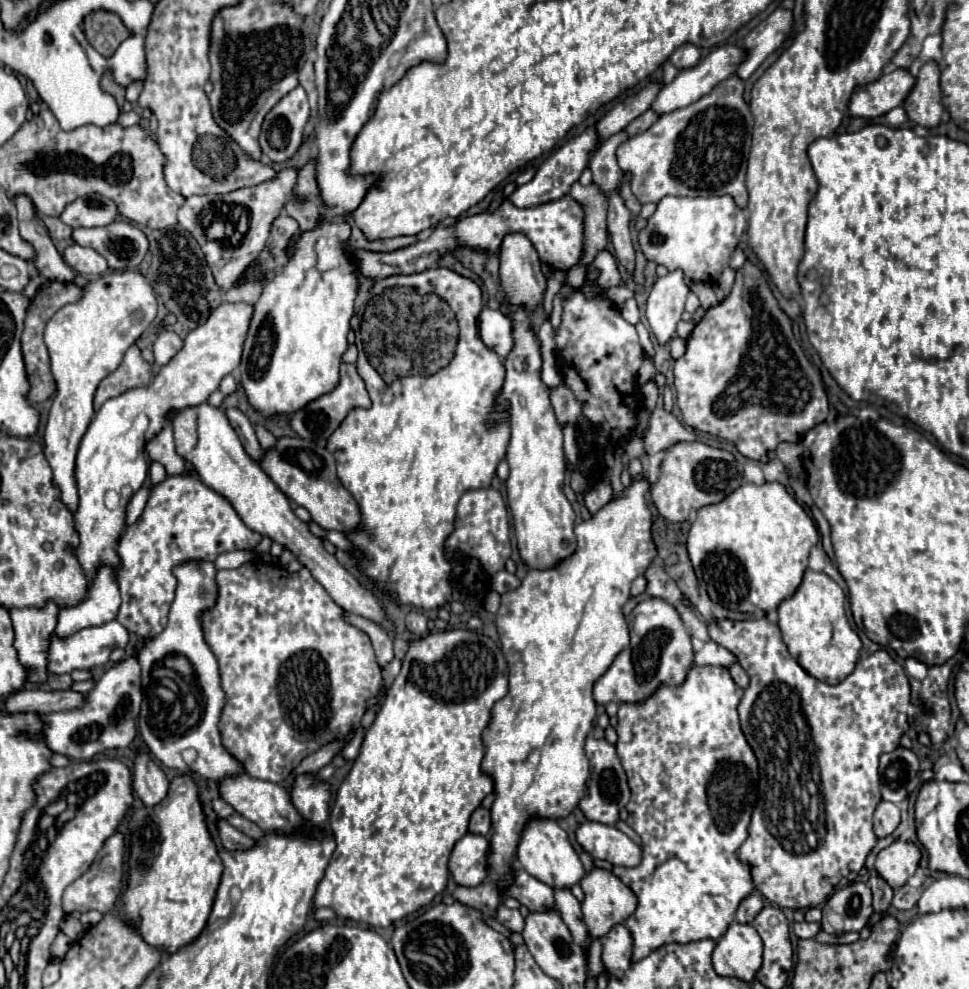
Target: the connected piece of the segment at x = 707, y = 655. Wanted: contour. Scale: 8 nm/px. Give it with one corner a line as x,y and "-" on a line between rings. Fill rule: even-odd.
709,640
703,644
701,650
695,652
695,664
703,666
703,664
711,664
711,666
731,666
735,662
733,654
729,654
729,650
725,650
723,646
719,646
717,642

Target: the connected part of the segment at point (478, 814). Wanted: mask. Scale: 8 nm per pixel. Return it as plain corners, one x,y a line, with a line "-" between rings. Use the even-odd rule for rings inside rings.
479,806
479,808
471,814
471,820
469,820
469,832
487,836
489,830
491,830
491,812
489,812
487,808

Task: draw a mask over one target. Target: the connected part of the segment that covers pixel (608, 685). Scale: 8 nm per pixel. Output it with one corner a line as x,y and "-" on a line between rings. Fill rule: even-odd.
645,598
629,614
629,648
621,650
609,670
595,682
597,704
641,702
661,684
681,684
693,662
691,638
677,610
661,598

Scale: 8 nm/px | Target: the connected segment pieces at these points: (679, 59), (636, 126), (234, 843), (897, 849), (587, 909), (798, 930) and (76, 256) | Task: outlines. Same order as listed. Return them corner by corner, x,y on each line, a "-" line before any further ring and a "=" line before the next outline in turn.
685,44
685,46
679,46
673,54
671,54
671,62
677,70
685,70
685,68
693,68
697,62
699,62
699,48
693,46
693,44
=
647,110
647,112
641,114
639,118
635,118
635,120
625,128
625,132
627,132
629,136
637,136
637,134
645,132
657,118
659,118
659,116
657,116
653,110
=
219,820
217,828
219,828
219,838
221,838
223,848
227,848
227,850
245,850
245,848
253,846
253,840
249,836
245,836
243,832
239,832
237,828
229,826
227,820
=
895,840
891,846
883,848
877,854
875,870
881,878
887,880
891,888
903,886
909,876
915,874
921,860
921,850
913,842
=
593,866
593,870
587,872
581,878
579,884
581,884
583,892
585,892
583,914
585,914
585,924
587,924
587,930
589,930
589,936
591,938
605,936
615,924
623,922
637,908
635,894
613,872
609,872
609,870
603,870
599,866
=
799,922
795,924
793,932
797,938
815,938
821,932
821,922
=
73,244
69,246
65,252
63,252
63,260
77,272
81,274
105,274
109,270
109,264
107,260
93,248
83,248
79,244

